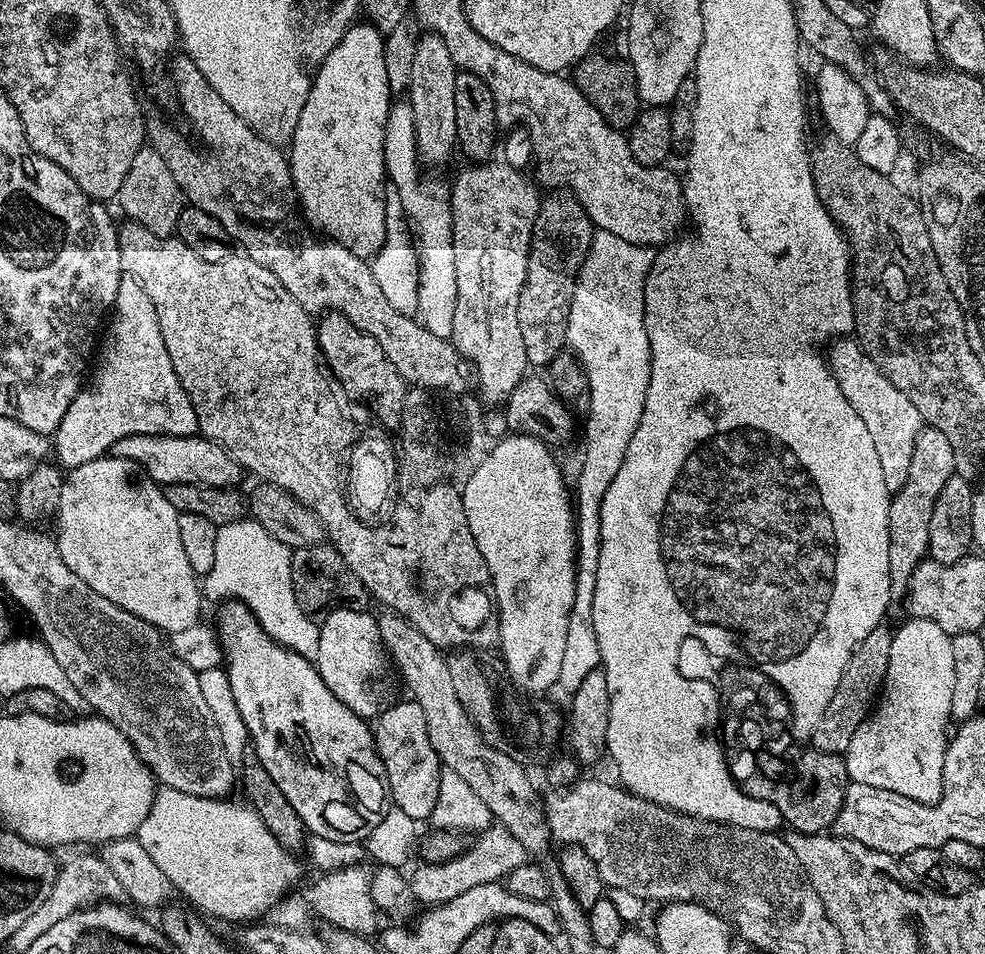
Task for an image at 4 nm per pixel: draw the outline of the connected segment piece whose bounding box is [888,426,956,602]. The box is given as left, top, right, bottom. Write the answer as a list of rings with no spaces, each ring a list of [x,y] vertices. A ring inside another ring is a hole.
[[[921,427],[914,442],[914,458],[910,458],[910,470],[906,482],[892,496],[890,502],[890,578],[893,601],[903,601],[908,595],[908,580],[920,561],[928,556],[930,542],[930,514],[934,514],[934,502],[942,494],[942,486],[955,473],[954,450],[942,430]]]

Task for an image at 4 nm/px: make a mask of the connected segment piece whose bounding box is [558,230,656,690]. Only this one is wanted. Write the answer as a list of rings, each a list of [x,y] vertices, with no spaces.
[[[593,231],[592,245],[574,286],[566,326],[566,344],[588,380],[588,421],[584,424],[584,461],[574,484],[576,513],[576,589],[570,626],[566,630],[566,650],[562,653],[559,687],[575,690],[586,674],[601,667],[598,638],[594,638],[594,581],[598,578],[600,511],[608,482],[616,466],[626,458],[626,446],[638,430],[646,406],[646,386],[650,386],[650,342],[644,321],[644,283],[656,252],[618,238],[618,234]]]

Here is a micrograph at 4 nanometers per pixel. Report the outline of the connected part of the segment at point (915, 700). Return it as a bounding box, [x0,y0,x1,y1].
[844,618,954,805]

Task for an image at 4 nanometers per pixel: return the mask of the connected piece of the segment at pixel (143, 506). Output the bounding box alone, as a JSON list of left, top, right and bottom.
[54,454,202,634]

